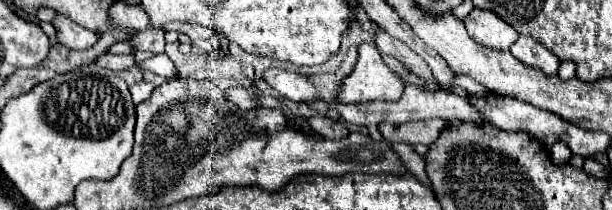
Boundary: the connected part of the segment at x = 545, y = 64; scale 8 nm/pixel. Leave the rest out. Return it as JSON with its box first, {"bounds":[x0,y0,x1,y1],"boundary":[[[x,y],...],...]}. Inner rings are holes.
{"bounds":[511,34,561,76],"boundary":[[[519,34],[517,42],[511,46],[511,54],[525,66],[539,68],[543,74],[549,76],[557,76],[557,68],[561,64],[559,58],[553,52],[549,52],[545,46],[541,46],[537,40],[525,34]]]}

